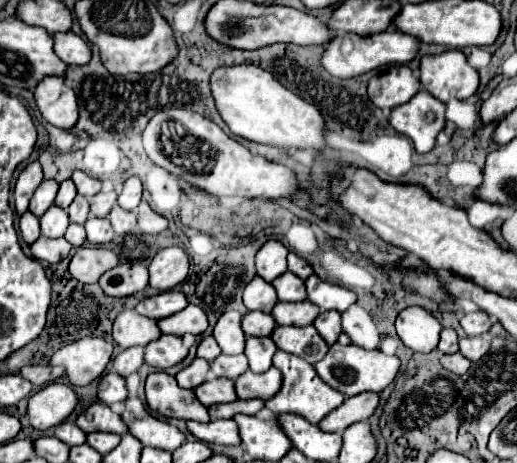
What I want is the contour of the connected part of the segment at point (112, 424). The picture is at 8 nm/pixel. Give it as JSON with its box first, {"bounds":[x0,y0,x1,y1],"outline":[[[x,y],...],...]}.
{"bounds":[77,404,125,434],"outline":[[[91,404],[83,414],[77,416],[77,426],[83,432],[113,432],[113,434],[125,434],[125,422],[119,414],[115,414],[107,404]]]}

